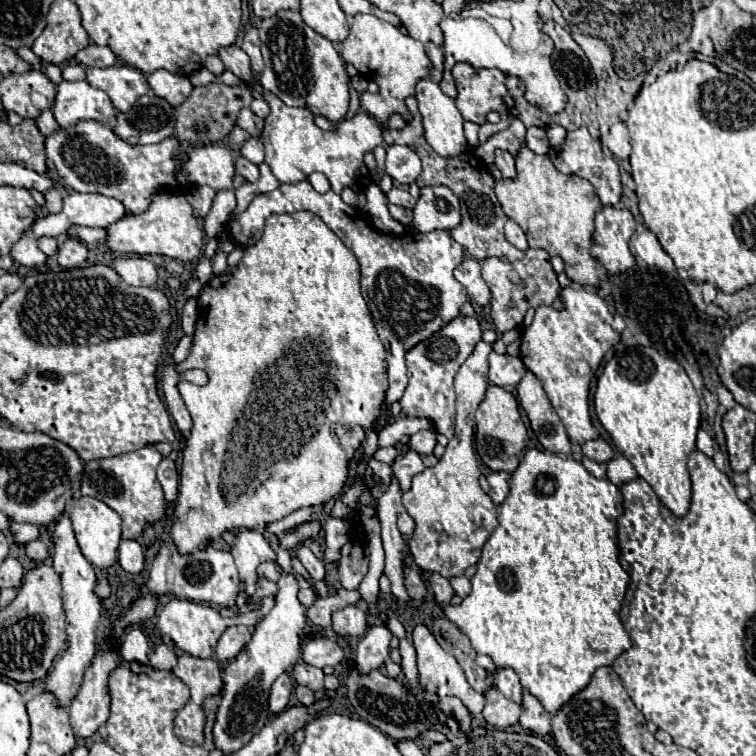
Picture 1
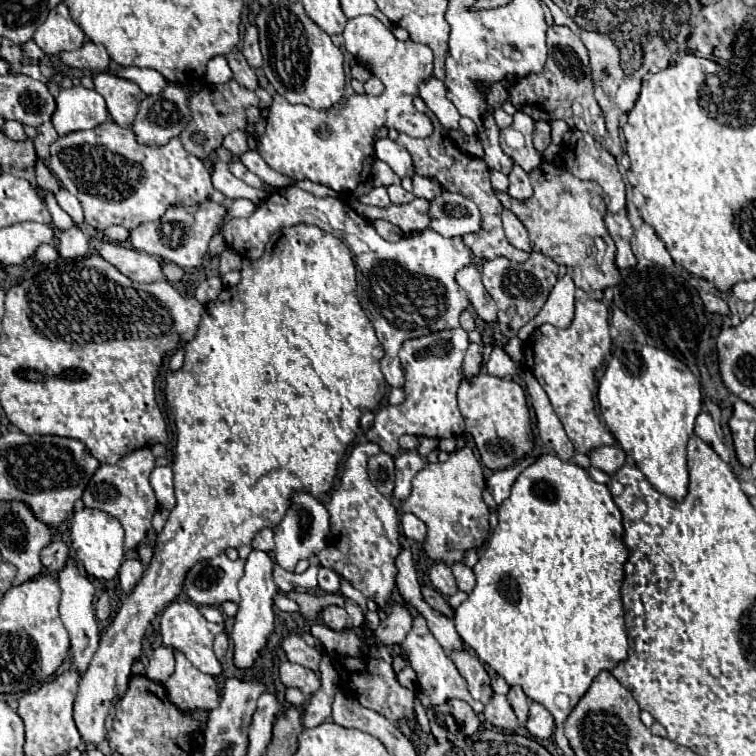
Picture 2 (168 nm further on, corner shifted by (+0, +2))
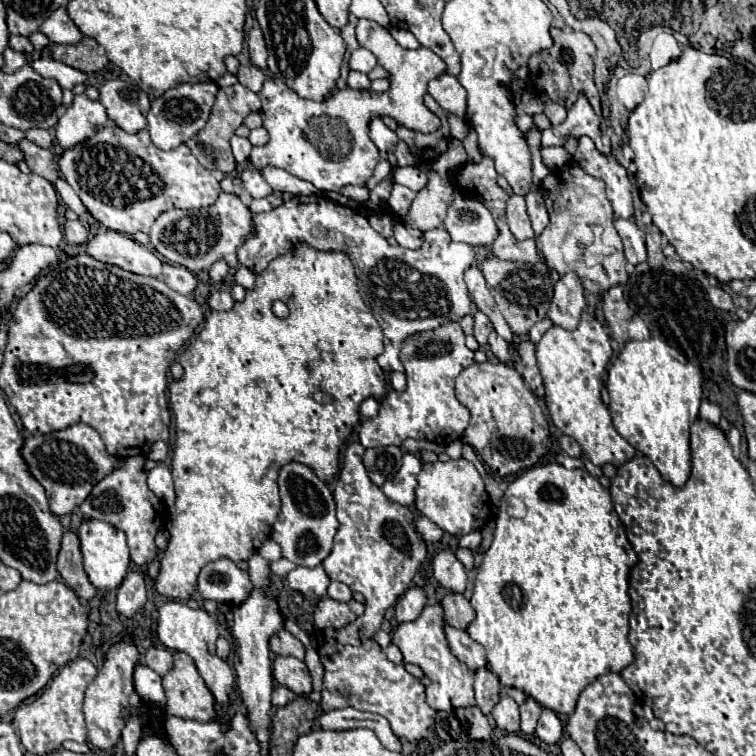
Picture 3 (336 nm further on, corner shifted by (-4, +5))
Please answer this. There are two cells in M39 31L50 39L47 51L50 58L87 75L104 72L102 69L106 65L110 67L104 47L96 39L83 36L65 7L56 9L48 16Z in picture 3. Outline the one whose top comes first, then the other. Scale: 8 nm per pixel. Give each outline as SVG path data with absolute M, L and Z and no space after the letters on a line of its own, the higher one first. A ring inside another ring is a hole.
M65 7L56 9L52 15L48 16L39 31L50 39L51 44L72 45L79 43L83 38L83 34L70 19Z
M83 36L79 43L72 45L51 44L47 54L87 75L104 72L106 65L110 67L104 47L92 37Z

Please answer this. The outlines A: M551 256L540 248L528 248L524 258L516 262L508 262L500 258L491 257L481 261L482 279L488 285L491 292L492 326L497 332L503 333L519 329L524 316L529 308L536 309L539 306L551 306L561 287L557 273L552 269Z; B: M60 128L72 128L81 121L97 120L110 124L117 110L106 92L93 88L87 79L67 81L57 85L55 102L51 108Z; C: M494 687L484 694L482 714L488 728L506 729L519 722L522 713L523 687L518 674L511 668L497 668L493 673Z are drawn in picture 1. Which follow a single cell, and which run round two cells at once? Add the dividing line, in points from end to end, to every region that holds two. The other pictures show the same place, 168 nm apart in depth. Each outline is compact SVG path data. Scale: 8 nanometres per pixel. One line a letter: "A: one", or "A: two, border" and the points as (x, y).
A: one
B: one
C: two, border (496, 689), (508, 698), (520, 705)

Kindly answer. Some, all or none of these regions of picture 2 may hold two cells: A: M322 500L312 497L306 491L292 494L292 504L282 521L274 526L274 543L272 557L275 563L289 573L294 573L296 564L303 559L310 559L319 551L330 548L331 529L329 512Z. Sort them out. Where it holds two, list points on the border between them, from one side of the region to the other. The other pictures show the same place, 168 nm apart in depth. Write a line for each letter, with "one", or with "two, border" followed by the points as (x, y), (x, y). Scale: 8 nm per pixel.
A: one

